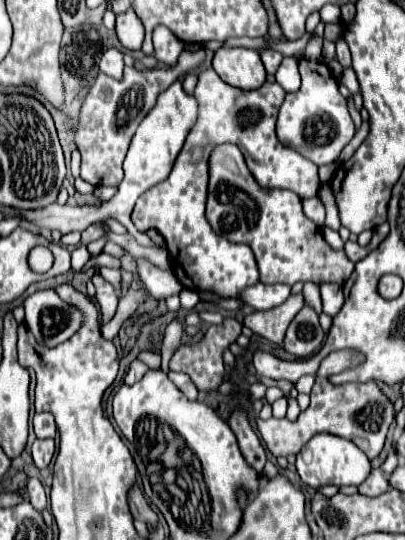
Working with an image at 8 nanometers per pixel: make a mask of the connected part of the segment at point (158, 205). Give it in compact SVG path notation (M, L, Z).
M206 67L198 73L198 83L196 83L196 91L194 97L198 101L198 117L186 137L186 143L174 163L172 173L168 175L166 181L154 185L152 189L148 189L146 193L140 195L140 199L136 201L134 213L132 213L132 221L138 227L138 231L148 231L148 227L156 229L168 243L168 253L170 253L170 265L174 269L176 279L180 281L182 287L192 289L192 291L212 291L218 293L222 297L232 297L236 299L236 295L248 287L258 283L258 269L256 269L256 261L254 255L250 251L248 245L238 245L238 243L230 243L228 239L216 235L210 227L210 223L204 217L204 207L206 207L206 189L208 189L208 157L210 151L220 145L220 143L234 143L238 145L238 149L242 151L246 164L254 175L256 183L264 189L290 189L294 193L300 195L300 199L306 197L314 197L318 195L318 167L300 157L298 151L284 147L274 131L276 125L276 117L278 117L278 109L284 101L284 89L278 83L264 83L258 89L252 91L242 91L238 87L232 87L228 83L224 83L216 71L212 67Z

